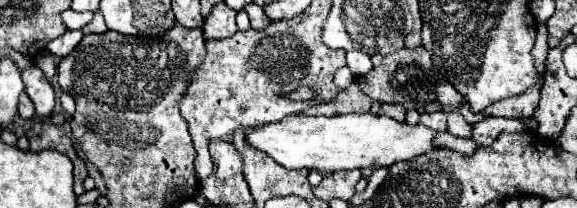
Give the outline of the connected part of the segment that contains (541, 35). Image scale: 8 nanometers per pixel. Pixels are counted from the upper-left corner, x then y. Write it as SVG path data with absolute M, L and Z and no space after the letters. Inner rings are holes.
M541 23L537 25L536 28L536 40L533 46L532 54L535 58L535 68L537 73L542 76L545 71L545 61L547 57L547 53L549 50L548 46L548 31L545 23Z

